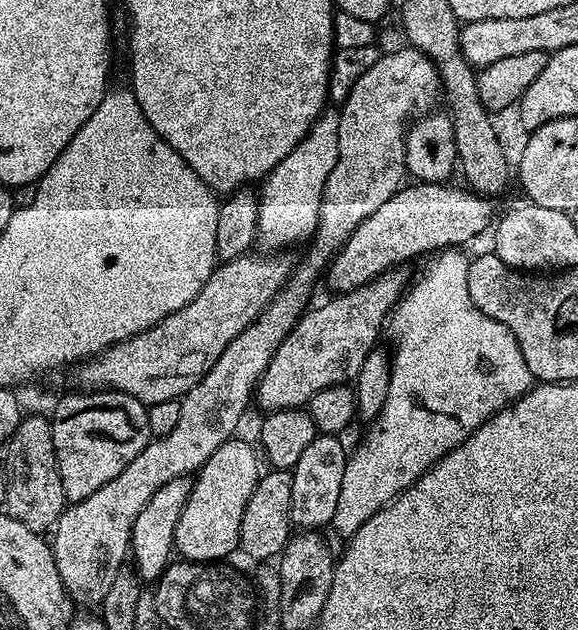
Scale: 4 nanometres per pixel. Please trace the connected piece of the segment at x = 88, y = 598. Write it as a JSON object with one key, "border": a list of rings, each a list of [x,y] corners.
{"border":[[[410,46],[402,47],[396,52],[384,51],[377,63],[370,70],[365,70],[361,78],[357,78],[353,90],[349,90],[349,98],[338,109],[337,166],[333,166],[333,174],[329,174],[325,182],[323,201],[319,206],[319,225],[316,226],[313,239],[310,241],[311,249],[304,254],[300,264],[294,265],[282,290],[276,292],[275,297],[263,309],[263,313],[248,328],[241,330],[241,334],[237,334],[237,338],[233,338],[233,342],[225,346],[225,354],[221,354],[221,358],[213,362],[205,378],[201,378],[201,382],[197,382],[193,390],[189,390],[181,397],[179,400],[181,415],[172,432],[168,436],[154,437],[145,446],[145,450],[141,450],[141,454],[137,454],[137,458],[133,458],[133,462],[129,462],[129,466],[125,466],[125,470],[121,470],[121,474],[113,478],[113,482],[105,482],[105,486],[89,494],[89,498],[74,501],[70,506],[64,507],[63,513],[56,520],[53,529],[55,535],[53,551],[57,562],[57,574],[61,574],[63,588],[72,601],[81,600],[85,604],[102,605],[109,586],[113,586],[113,578],[117,578],[117,574],[125,566],[126,560],[123,559],[128,559],[131,531],[137,514],[141,514],[149,498],[153,498],[153,494],[157,494],[157,490],[161,490],[165,482],[173,482],[173,478],[198,473],[205,461],[213,454],[213,450],[217,450],[217,446],[221,446],[238,433],[235,431],[243,420],[243,411],[247,408],[247,402],[252,401],[255,389],[259,387],[259,379],[263,377],[277,346],[281,346],[281,342],[291,333],[295,323],[312,303],[311,291],[314,290],[318,280],[320,283],[321,277],[327,271],[327,265],[335,259],[336,252],[351,237],[351,232],[357,230],[357,226],[365,222],[365,218],[369,218],[369,214],[373,214],[377,206],[389,202],[389,198],[393,198],[393,194],[404,187],[403,176],[408,175],[405,146],[409,121],[416,114],[422,113],[426,109],[423,108],[426,104],[433,103],[435,95],[437,97],[440,95],[441,81],[435,63],[426,54]]]}

